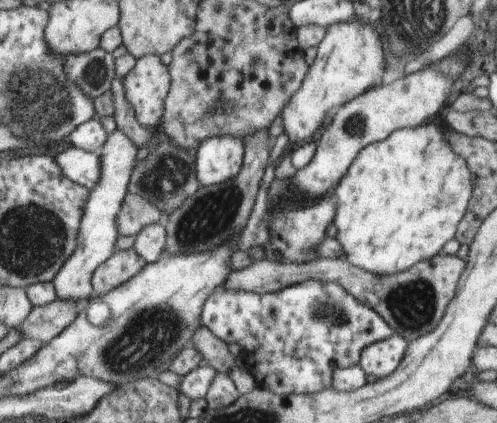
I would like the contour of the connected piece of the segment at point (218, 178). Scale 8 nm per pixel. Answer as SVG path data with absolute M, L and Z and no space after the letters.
M218 135L193 150L197 179L210 186L235 178L242 170L246 140L232 135Z

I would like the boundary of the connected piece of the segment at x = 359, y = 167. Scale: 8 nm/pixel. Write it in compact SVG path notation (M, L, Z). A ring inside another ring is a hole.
M433 120L421 124L418 127L406 127L395 131L387 139L380 142L370 143L359 152L358 158L350 166L344 179L334 188L334 200L338 207L336 207L335 226L338 229L337 239L341 242L342 248L345 250L345 259L348 259L352 264L362 267L374 276L383 277L384 275L394 274L400 271L406 271L407 268L414 267L416 263L431 260L438 255L444 245L455 238L456 231L463 216L467 214L467 208L470 206L471 196L474 194L472 186L472 177L470 165L464 157L451 147L447 136L445 135L445 128L449 128L448 124L438 124Z

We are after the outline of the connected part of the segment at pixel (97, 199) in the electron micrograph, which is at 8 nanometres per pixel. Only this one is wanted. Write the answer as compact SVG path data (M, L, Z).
M118 128L108 136L106 144L99 151L102 174L98 184L90 189L90 200L86 204L86 214L82 218L77 247L52 282L58 299L80 302L80 300L94 298L95 271L110 259L116 248L119 212L122 211L123 200L128 194L128 182L131 182L130 174L133 174L132 168L136 164L136 154L138 154L138 147L127 133Z

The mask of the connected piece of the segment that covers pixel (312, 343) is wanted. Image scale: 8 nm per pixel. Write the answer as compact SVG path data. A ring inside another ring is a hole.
M312 279L264 295L226 289L224 286L215 288L204 303L202 321L204 327L226 344L235 342L241 346L244 367L256 379L259 388L286 396L292 393L309 395L332 389L336 369L358 365L364 348L396 334L375 309L356 300L340 284Z

